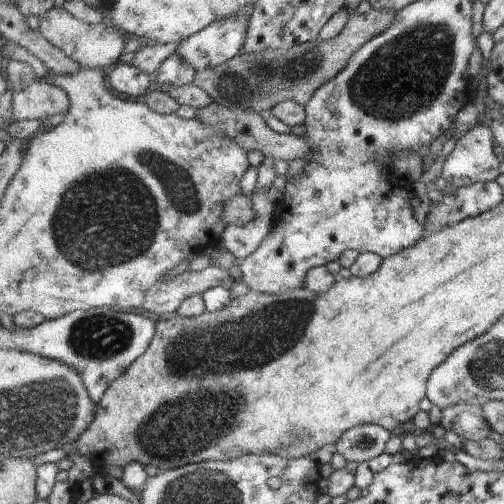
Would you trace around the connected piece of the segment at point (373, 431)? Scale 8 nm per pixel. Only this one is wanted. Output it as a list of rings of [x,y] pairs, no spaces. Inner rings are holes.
[[[362,425],[348,431],[336,444],[336,450],[347,461],[366,464],[385,452],[393,433],[380,425]]]

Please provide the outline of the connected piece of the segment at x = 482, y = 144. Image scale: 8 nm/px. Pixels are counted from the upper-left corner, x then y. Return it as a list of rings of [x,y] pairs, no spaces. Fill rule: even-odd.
[[[476,125],[457,142],[443,162],[442,177],[458,189],[478,183],[497,181],[499,160],[493,152],[495,136],[485,125]]]

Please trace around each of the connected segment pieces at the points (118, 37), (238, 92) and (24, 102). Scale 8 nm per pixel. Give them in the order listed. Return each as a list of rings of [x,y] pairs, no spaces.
[[[52,9],[40,19],[38,30],[53,46],[63,50],[70,58],[79,62],[81,67],[112,68],[120,62],[120,56],[123,56],[125,52],[125,36],[116,26],[108,23],[89,25],[63,11],[55,12]]]
[[[372,8],[365,14],[351,13],[347,27],[331,41],[319,38],[315,42],[301,44],[293,49],[268,49],[255,53],[242,53],[226,64],[196,70],[194,84],[205,90],[219,105],[229,109],[248,109],[266,116],[278,103],[295,100],[307,105],[314,93],[327,82],[335,79],[365,44],[382,36],[394,26],[398,12],[379,11]]]
[[[36,81],[14,92],[11,111],[13,121],[37,119],[61,120],[70,108],[70,97],[59,87]]]

